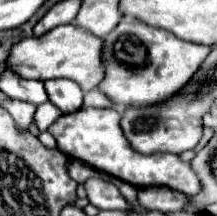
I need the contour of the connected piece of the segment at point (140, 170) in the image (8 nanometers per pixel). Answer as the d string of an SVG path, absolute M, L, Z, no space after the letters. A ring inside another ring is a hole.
M80 108L70 114L62 114L50 128L48 132L56 138L58 150L64 154L78 158L100 172L106 172L114 178L120 178L124 182L134 184L136 188L146 188L146 186L170 186L176 190L182 190L186 194L198 194L198 178L194 176L192 168L188 162L182 162L176 154L150 154L142 156L134 152L126 138L122 136L120 128L120 112L114 108Z

